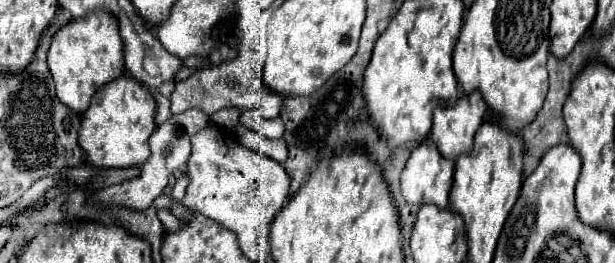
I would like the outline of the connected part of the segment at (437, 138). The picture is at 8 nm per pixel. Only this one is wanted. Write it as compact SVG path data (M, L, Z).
M479 92L461 96L449 110L433 112L431 138L445 158L457 160L473 150L473 138L479 126L485 122L487 106Z

